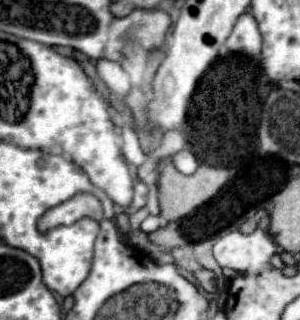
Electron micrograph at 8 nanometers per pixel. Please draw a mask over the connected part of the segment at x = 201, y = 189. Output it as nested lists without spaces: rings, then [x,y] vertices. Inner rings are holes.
[[[165,161],[165,163],[161,163],[159,171],[161,171],[159,179],[157,179],[159,205],[161,205],[161,215],[165,219],[169,219],[169,221],[177,221],[177,219],[189,215],[193,209],[197,209],[203,203],[207,203],[231,179],[229,169],[213,167],[213,165],[201,165],[193,175],[183,175],[183,173],[179,173],[175,169],[175,165],[171,161]]]

